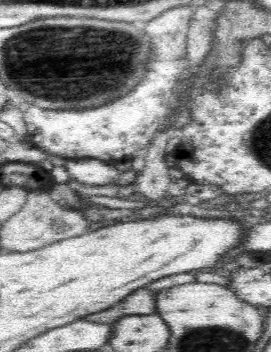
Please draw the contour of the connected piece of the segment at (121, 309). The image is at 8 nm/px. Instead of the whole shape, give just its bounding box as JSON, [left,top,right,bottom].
[87,289,156,323]

